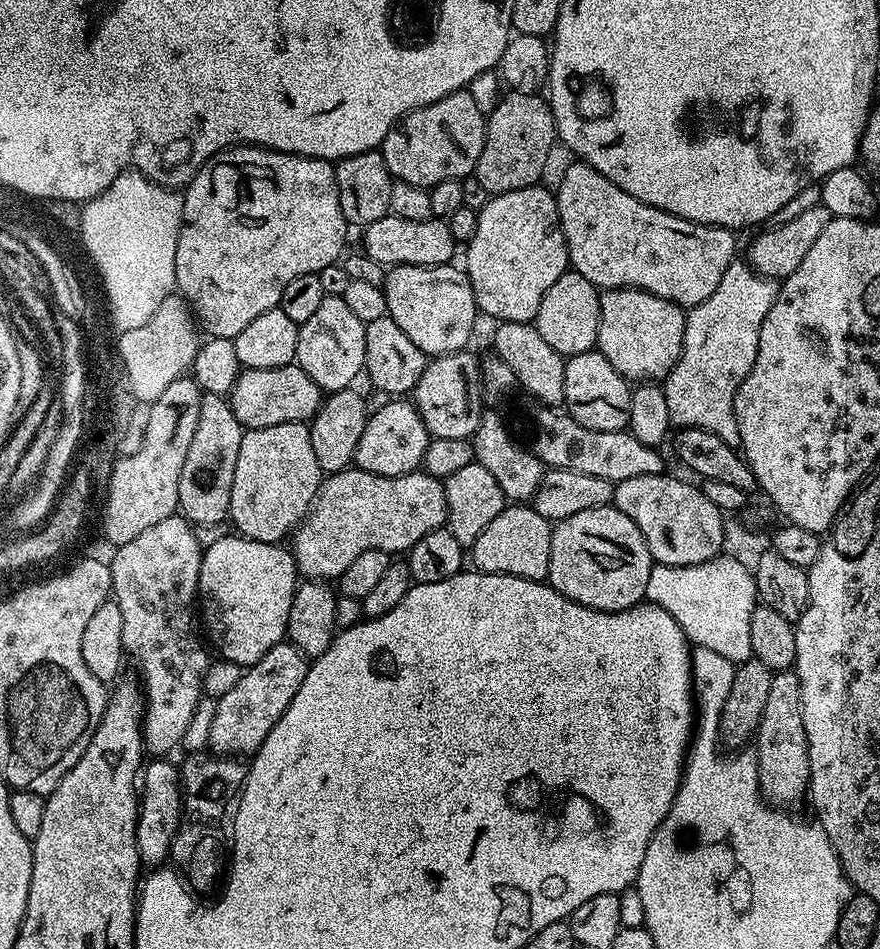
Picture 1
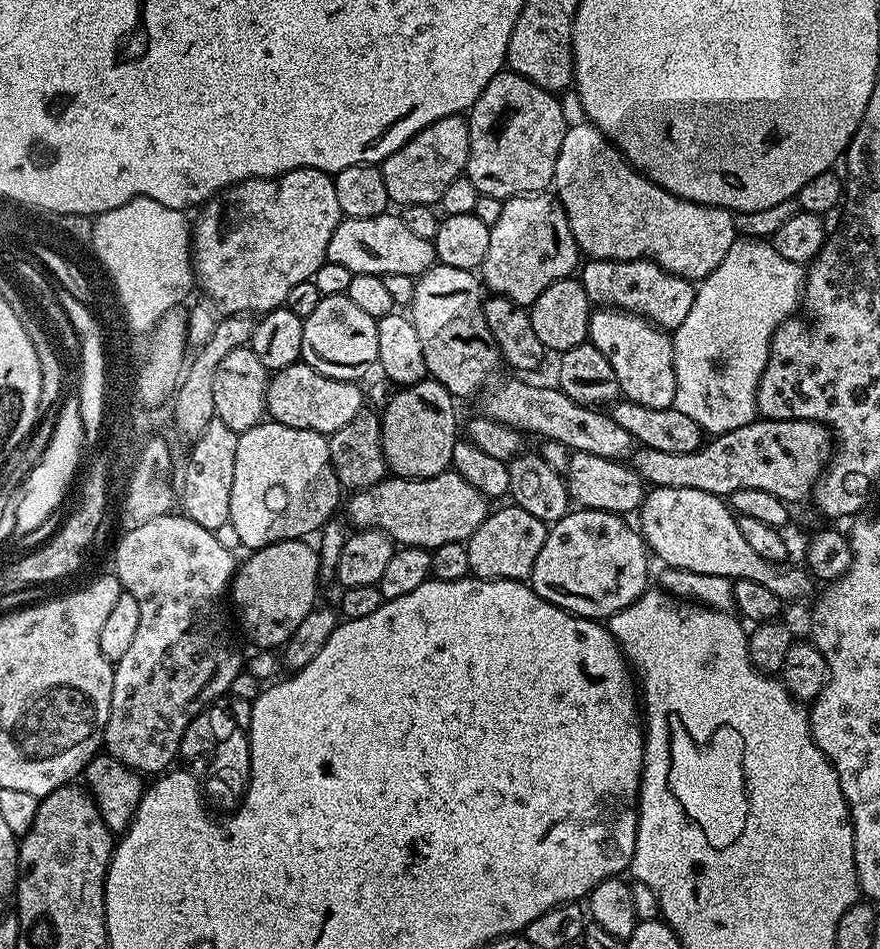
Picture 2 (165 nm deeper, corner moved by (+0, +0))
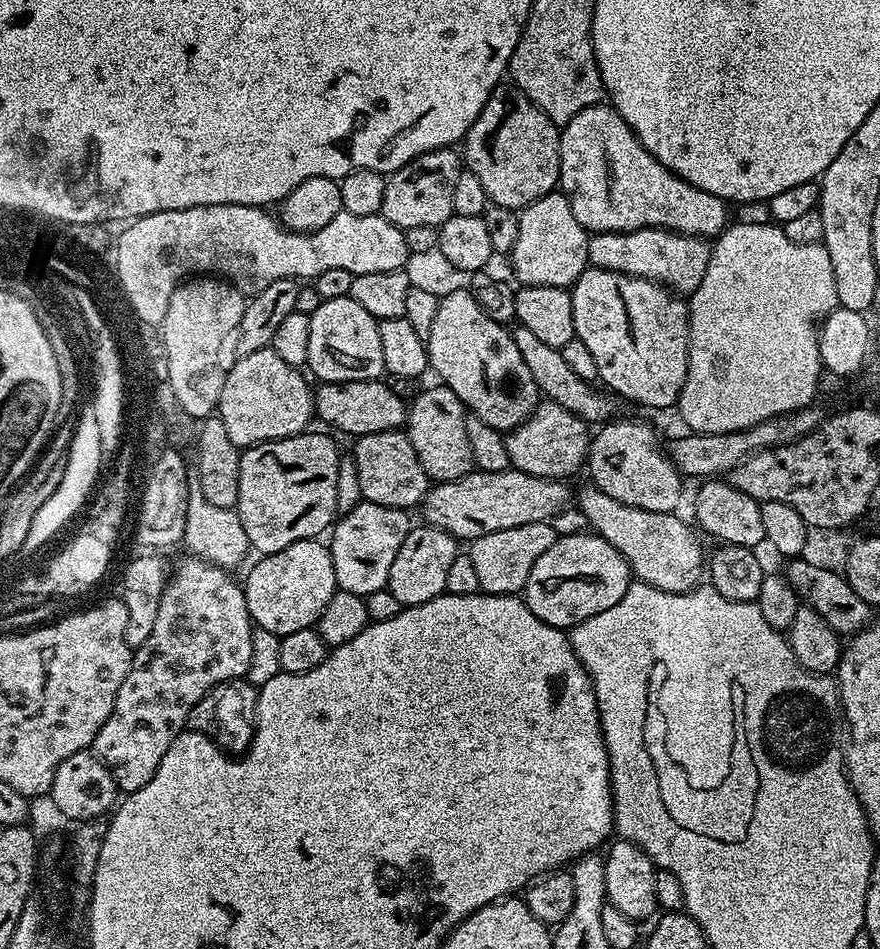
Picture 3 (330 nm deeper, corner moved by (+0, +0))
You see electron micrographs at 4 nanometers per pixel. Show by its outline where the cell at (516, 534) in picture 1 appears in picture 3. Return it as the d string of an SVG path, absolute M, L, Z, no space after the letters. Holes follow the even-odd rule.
M530 522L526 526L514 526L510 530L494 530L494 534L482 534L482 538L471 541L467 556L474 562L474 571L478 573L480 591L495 596L514 596L523 593L526 578L534 570L534 562L550 550L556 541L557 532L548 522Z

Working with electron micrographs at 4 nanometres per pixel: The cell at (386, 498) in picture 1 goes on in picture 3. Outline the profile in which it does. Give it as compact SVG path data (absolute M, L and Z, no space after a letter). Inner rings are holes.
M511 466L504 472L473 470L457 480L441 480L429 487L422 505L423 523L438 530L446 530L446 534L450 534L457 542L471 542L482 538L482 534L494 534L494 530L510 530L514 526L526 526L530 522L548 522L569 507L570 492L568 496L566 485L567 483L558 480L547 480L519 472Z

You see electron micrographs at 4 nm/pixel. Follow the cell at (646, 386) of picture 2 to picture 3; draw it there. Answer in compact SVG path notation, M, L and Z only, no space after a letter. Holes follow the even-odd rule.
M591 266L584 269L570 291L576 339L586 342L594 362L598 362L599 383L644 408L673 407L688 369L687 303L653 280Z

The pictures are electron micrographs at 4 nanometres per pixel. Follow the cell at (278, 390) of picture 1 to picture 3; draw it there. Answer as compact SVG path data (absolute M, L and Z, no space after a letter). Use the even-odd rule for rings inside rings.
M383 379L351 380L345 384L321 383L314 392L314 412L329 429L337 428L349 438L399 429L407 421L406 402L398 398Z

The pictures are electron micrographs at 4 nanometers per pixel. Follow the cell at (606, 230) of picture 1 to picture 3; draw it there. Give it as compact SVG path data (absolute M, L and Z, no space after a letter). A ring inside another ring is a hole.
M601 102L574 114L570 122L560 128L560 182L559 191L570 202L574 218L589 233L633 232L643 228L665 228L667 232L681 232L684 236L715 238L724 231L730 220L730 208L714 194L690 186L678 174L666 170L630 130L630 126L616 109Z

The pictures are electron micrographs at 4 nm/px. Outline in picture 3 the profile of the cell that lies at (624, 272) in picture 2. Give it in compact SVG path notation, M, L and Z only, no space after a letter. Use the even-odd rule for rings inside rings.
M643 228L633 232L598 232L588 238L588 263L593 268L621 272L653 280L677 294L691 294L702 286L710 266L712 244L698 236L667 232L665 228Z

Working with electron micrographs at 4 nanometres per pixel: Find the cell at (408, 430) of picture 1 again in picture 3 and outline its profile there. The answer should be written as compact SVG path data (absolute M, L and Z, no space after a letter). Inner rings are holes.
M426 388L420 390L407 405L406 431L410 446L414 446L414 454L418 454L422 470L426 470L426 474L433 481L457 480L474 468L470 442L466 438L464 403L460 401L458 394L454 394L454 390L449 388Z

